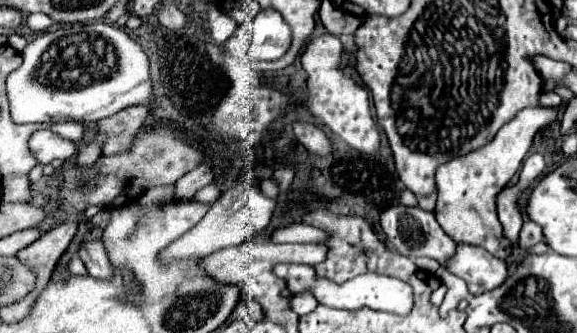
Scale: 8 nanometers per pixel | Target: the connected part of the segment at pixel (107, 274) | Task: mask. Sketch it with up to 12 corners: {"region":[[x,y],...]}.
{"region":[[101,241],[79,249],[87,271],[95,279],[111,279],[113,265]]}

